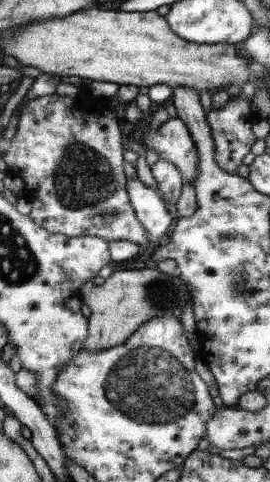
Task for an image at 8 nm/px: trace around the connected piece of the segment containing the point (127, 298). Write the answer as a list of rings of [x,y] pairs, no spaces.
[[[157,267],[156,268],[132,268],[132,269],[122,269],[118,271],[114,271],[103,284],[96,285],[94,282],[91,282],[91,279],[84,283],[80,287],[80,296],[82,297],[82,303],[86,303],[87,307],[91,309],[91,316],[88,318],[88,335],[85,339],[85,344],[83,350],[85,351],[105,351],[109,349],[114,349],[115,347],[122,345],[123,343],[127,342],[127,339],[133,335],[133,332],[136,329],[139,329],[146,321],[153,319],[155,317],[177,317],[181,321],[181,317],[179,316],[184,308],[184,305],[190,300],[192,300],[191,292],[187,289],[186,283],[181,281],[179,276],[175,277],[171,274],[164,273],[160,271]]]

